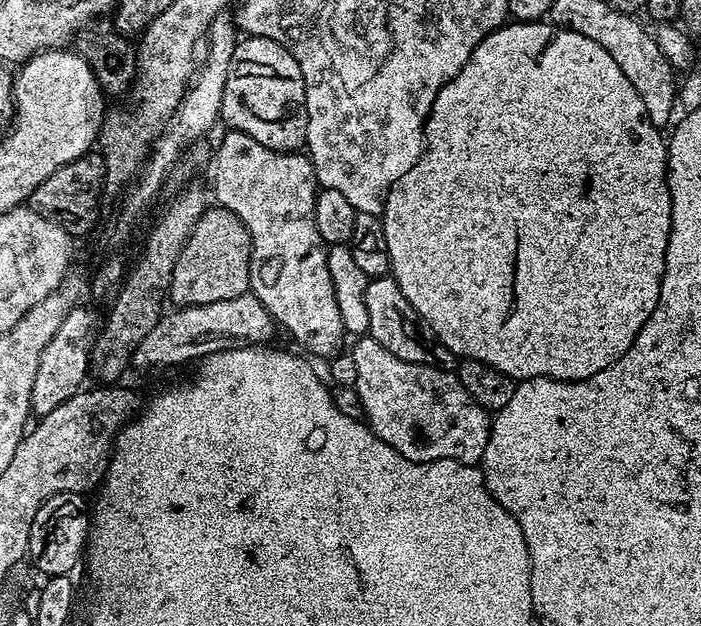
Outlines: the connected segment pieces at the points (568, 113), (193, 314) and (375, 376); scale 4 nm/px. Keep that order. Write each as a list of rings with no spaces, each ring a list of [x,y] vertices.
[[[508,22],[503,28],[496,28],[489,36],[482,38],[482,42],[478,42],[478,46],[470,54],[466,66],[462,66],[458,75],[436,95],[436,101],[432,103],[432,112],[428,115],[427,124],[424,125],[424,152],[418,158],[418,162],[414,162],[414,166],[410,166],[410,170],[406,170],[406,174],[402,174],[400,181],[392,186],[391,192],[384,201],[382,213],[388,257],[392,263],[390,274],[396,279],[402,292],[406,294],[410,306],[414,306],[421,321],[427,327],[429,324],[436,331],[435,339],[450,349],[456,357],[488,364],[492,368],[497,368],[503,376],[511,376],[516,382],[533,380],[539,376],[569,382],[585,380],[598,374],[598,370],[606,370],[606,366],[622,358],[622,354],[630,350],[634,338],[638,338],[642,326],[646,326],[646,318],[650,318],[650,314],[654,314],[658,306],[666,266],[666,246],[672,225],[672,199],[668,189],[668,146],[665,137],[663,135],[660,137],[660,132],[661,129],[650,122],[646,114],[646,106],[642,106],[642,98],[638,98],[638,90],[630,86],[630,78],[622,74],[618,62],[614,62],[614,58],[610,58],[610,54],[602,50],[598,42],[551,22]]]
[[[250,292],[238,298],[207,303],[206,306],[179,307],[174,311],[170,315],[163,315],[152,332],[137,346],[131,357],[134,368],[176,366],[196,359],[202,360],[228,348],[255,347],[269,341],[266,339],[276,331],[272,316]]]
[[[363,335],[350,348],[350,354],[358,369],[354,385],[358,398],[362,398],[364,420],[379,440],[386,442],[407,460],[419,464],[431,464],[433,460],[456,460],[459,464],[479,465],[484,459],[490,431],[490,416],[484,407],[462,386],[459,375],[443,368],[431,368],[414,362],[402,362],[394,358],[390,350],[378,346],[370,335]]]

